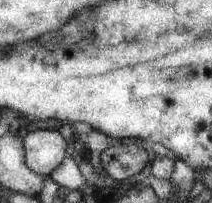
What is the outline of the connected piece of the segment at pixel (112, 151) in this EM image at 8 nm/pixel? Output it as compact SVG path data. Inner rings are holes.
M120 141L103 149L100 154L102 169L116 181L125 181L152 159L152 155L141 143Z

